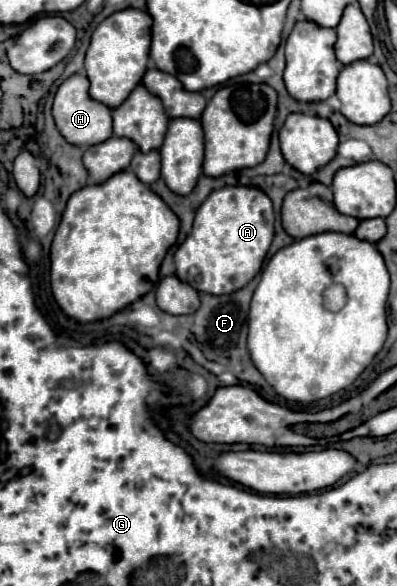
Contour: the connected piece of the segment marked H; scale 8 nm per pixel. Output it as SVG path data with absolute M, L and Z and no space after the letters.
M75 73L69 79L61 83L57 89L55 101L53 101L53 119L61 135L79 147L89 147L107 141L113 131L111 131L111 109L103 105L101 101L95 101L89 97L89 79L85 73Z

